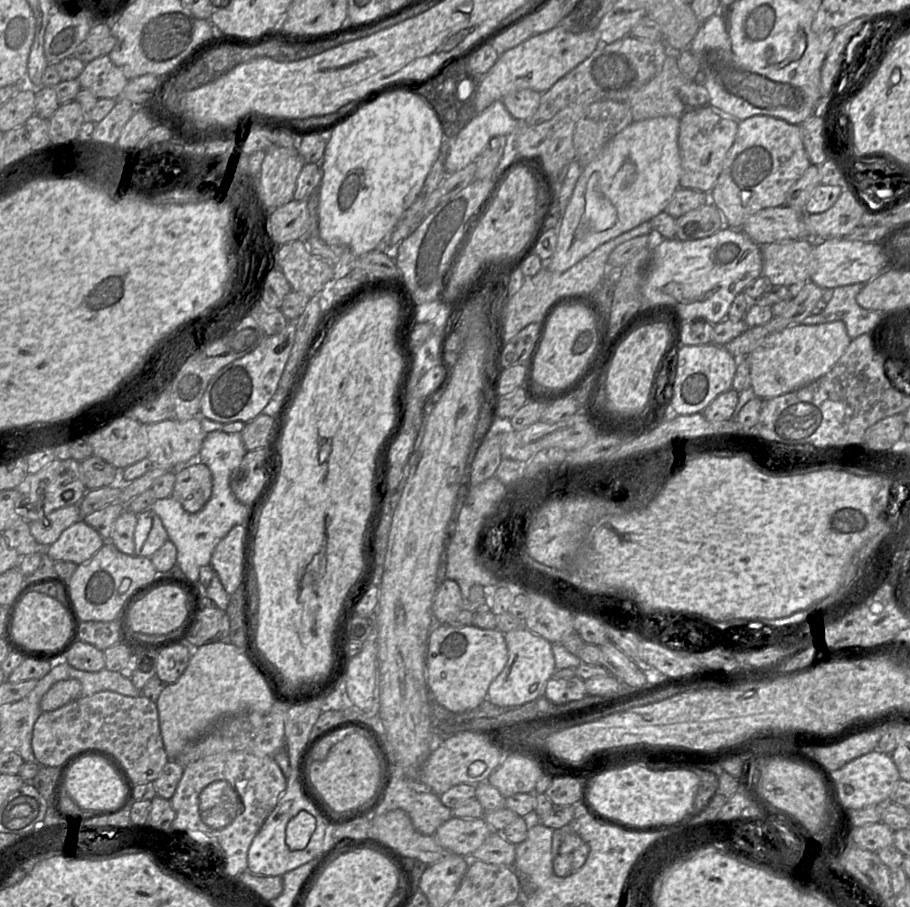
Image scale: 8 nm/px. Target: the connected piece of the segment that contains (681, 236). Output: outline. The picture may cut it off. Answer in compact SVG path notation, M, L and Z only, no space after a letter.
M707 202L676 219L676 235L679 240L697 240L715 234L725 225L717 207Z

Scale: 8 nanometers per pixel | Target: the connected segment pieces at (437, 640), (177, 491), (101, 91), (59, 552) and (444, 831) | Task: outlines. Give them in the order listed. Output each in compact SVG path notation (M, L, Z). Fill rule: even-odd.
M434 620L426 649L427 684L431 706L438 703L453 713L472 710L487 698L491 682L500 674L508 660L504 633L473 625L452 627Z
M198 457L194 462L186 463L191 464L176 473L176 480L171 497L178 501L188 513L196 513L200 511L210 499L212 493L212 474L205 464L198 461Z
M108 55L97 57L85 64L77 77L81 88L91 91L98 99L118 99L129 79Z
M79 520L64 529L58 539L45 548L45 553L53 561L79 565L87 562L104 543L94 528Z
M452 817L436 830L434 837L447 850L470 857L491 834L492 829L484 817Z

